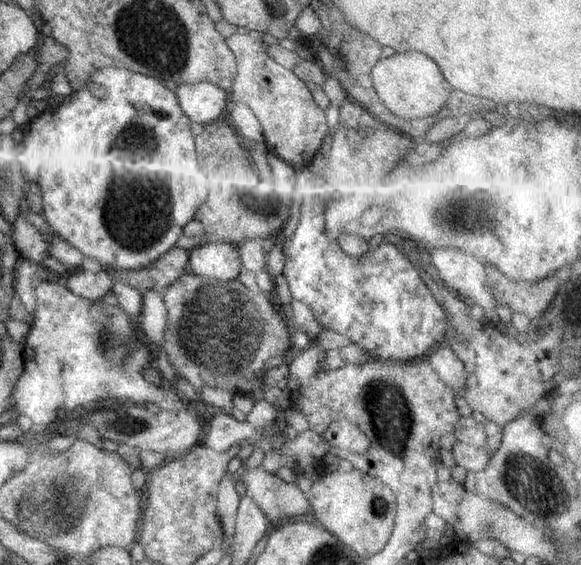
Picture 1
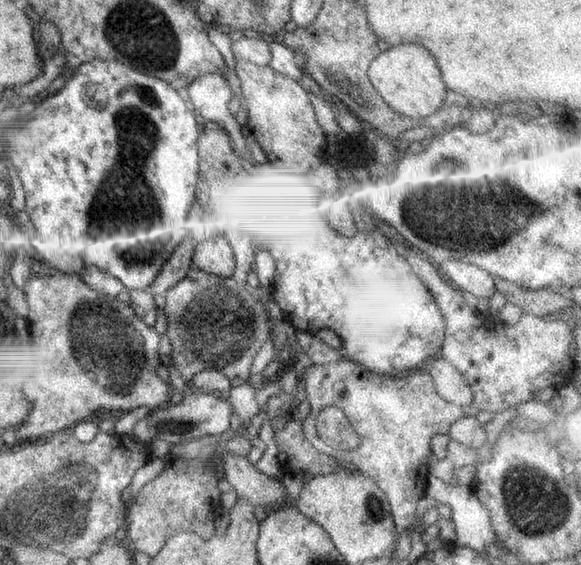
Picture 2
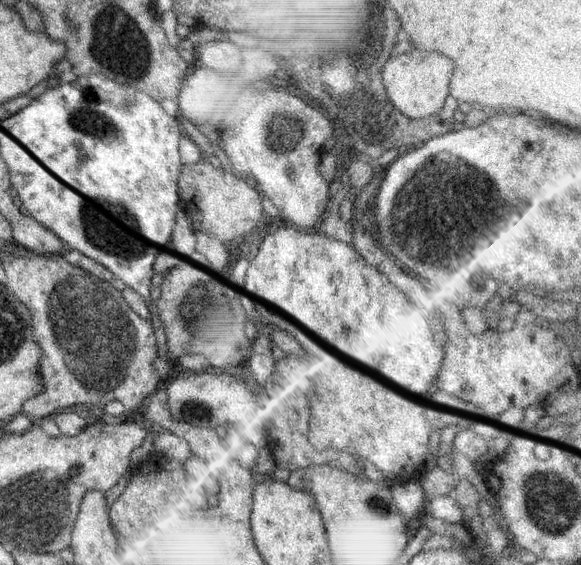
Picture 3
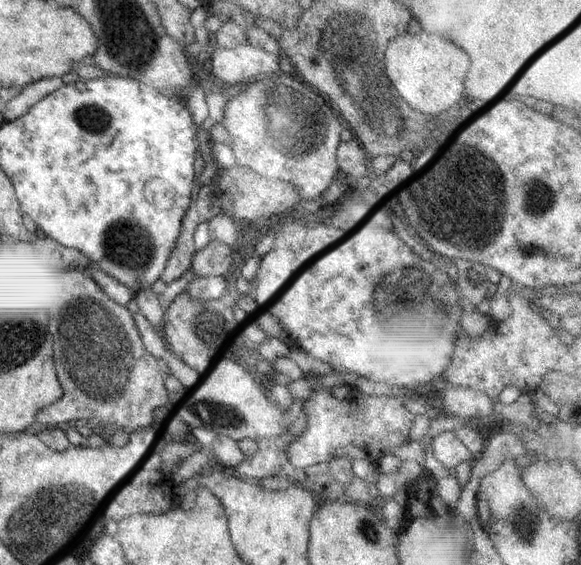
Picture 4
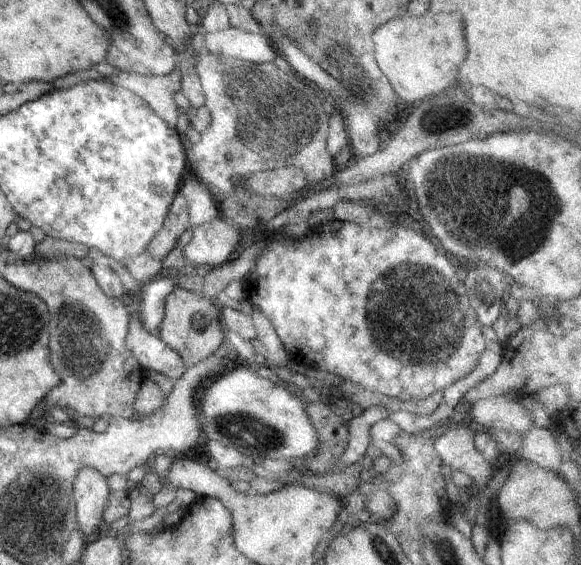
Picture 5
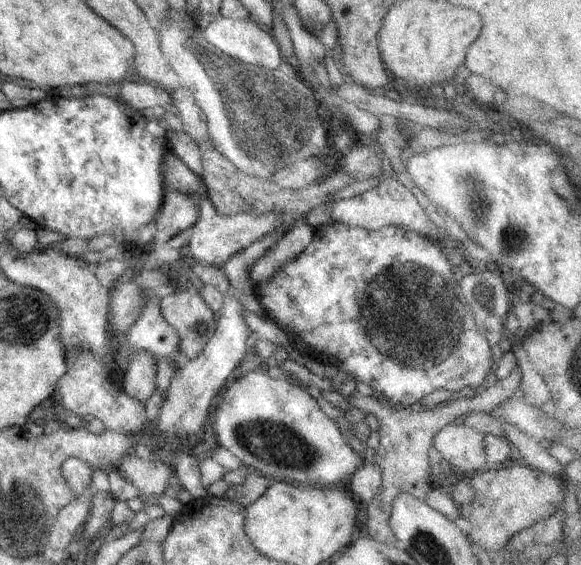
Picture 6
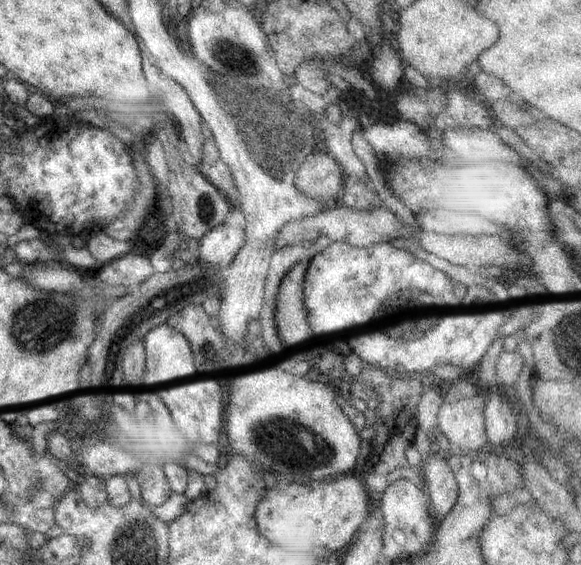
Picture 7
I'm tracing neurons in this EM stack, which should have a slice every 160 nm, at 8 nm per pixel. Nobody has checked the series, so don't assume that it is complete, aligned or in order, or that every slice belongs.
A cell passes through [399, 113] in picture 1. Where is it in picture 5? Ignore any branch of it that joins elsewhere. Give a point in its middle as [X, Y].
[420, 57]

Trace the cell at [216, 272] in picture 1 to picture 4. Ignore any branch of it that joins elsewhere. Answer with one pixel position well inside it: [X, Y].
[215, 261]

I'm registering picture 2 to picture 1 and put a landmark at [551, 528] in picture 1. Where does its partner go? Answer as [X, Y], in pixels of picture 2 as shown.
[550, 527]

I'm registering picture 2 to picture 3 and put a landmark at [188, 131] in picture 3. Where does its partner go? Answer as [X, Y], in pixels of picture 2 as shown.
[200, 118]

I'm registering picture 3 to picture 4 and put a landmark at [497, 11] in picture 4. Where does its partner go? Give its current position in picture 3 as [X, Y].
[486, 13]

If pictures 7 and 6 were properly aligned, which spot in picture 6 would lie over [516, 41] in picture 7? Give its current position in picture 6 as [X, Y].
[513, 27]

